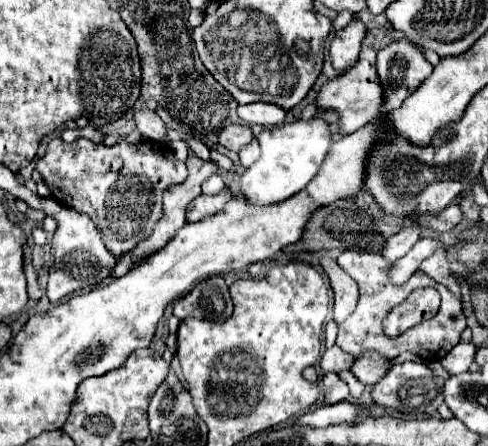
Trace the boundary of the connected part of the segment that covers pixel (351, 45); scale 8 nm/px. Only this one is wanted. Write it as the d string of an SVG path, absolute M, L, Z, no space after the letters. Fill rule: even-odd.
M352 21L348 27L336 31L336 37L332 39L330 55L332 55L332 65L338 71L344 71L358 61L364 35L366 35L366 27L362 21Z

